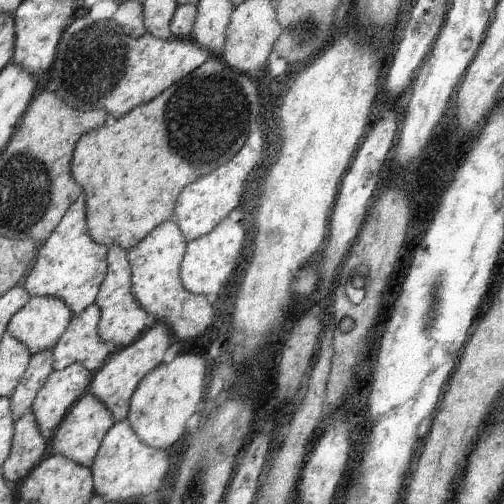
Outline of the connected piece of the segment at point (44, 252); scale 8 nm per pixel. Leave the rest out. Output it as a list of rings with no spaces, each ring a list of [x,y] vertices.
[[[82,194],[69,208],[62,224],[49,239],[39,245],[35,268],[23,281],[24,288],[33,296],[53,296],[65,300],[74,314],[81,314],[96,304],[108,272],[110,248],[99,244],[90,234],[87,221],[87,196]]]

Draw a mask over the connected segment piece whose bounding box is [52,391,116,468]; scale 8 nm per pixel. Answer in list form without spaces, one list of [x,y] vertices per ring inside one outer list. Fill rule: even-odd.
[[[90,391],[82,397],[70,409],[66,419],[56,429],[53,441],[53,453],[63,454],[69,460],[75,460],[77,464],[86,465],[92,468],[95,458],[97,458],[99,450],[102,448],[103,440],[106,439],[107,432],[114,426],[116,420],[114,414],[109,410],[109,406],[99,400],[99,396],[95,396]]]

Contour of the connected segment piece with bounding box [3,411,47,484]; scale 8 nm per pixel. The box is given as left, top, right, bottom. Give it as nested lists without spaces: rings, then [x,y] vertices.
[[[33,411],[18,419],[10,459],[3,464],[6,480],[12,484],[25,480],[47,454],[47,442],[41,434],[42,427]]]

